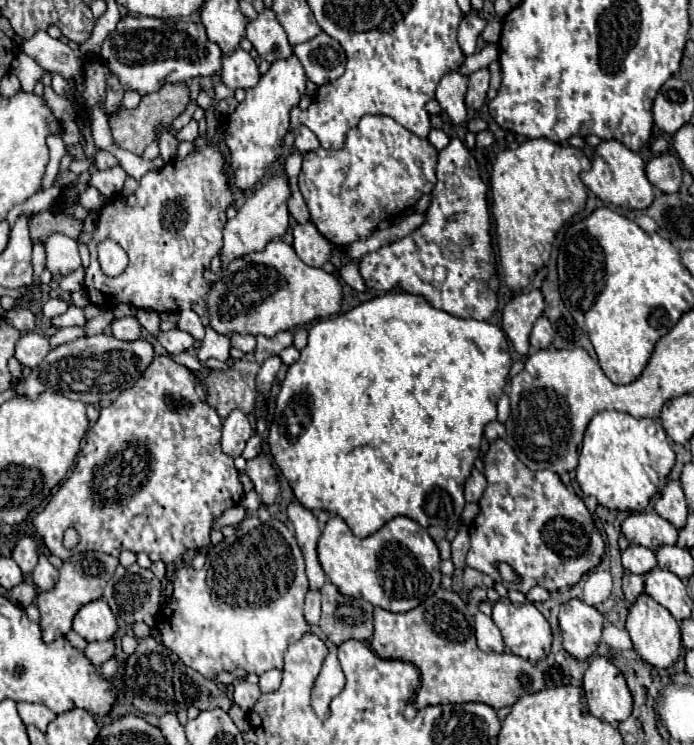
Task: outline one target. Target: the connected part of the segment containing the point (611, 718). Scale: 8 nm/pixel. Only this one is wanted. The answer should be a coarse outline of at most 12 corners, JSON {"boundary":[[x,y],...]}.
{"boundary":[[604,656],[584,672],[590,712],[616,724],[632,712],[626,680]]}

